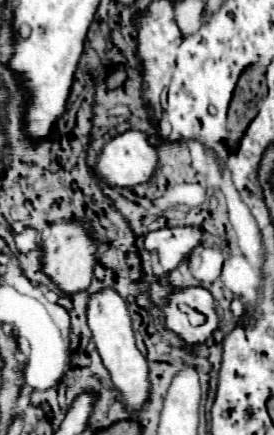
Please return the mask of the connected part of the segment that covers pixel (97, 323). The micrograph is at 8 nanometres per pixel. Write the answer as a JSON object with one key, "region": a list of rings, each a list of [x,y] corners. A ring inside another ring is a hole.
{"region":[[[101,288],[93,294],[89,294],[87,300],[87,324],[93,334],[93,342],[97,344],[97,350],[103,358],[103,364],[111,372],[115,388],[121,392],[121,400],[127,410],[137,416],[143,402],[149,398],[149,380],[147,380],[147,360],[141,356],[141,352],[135,346],[133,328],[131,328],[131,316],[125,300],[115,292],[115,288]]]}

